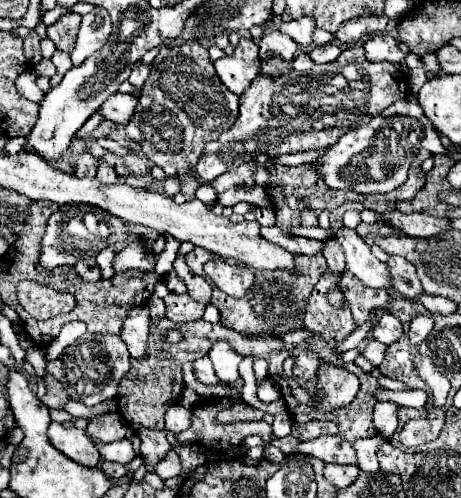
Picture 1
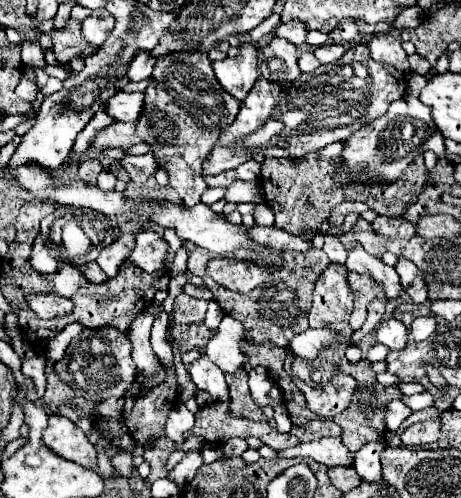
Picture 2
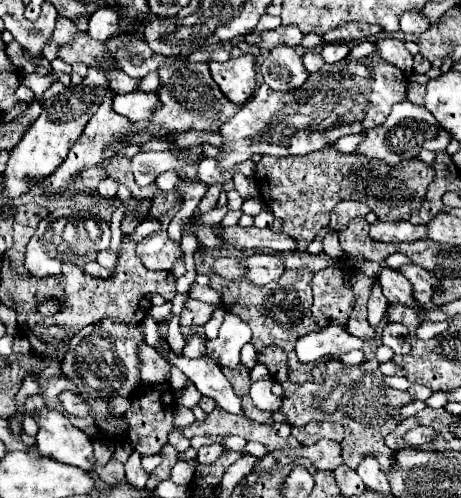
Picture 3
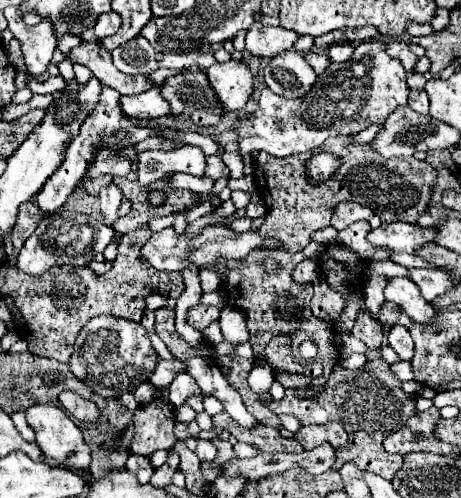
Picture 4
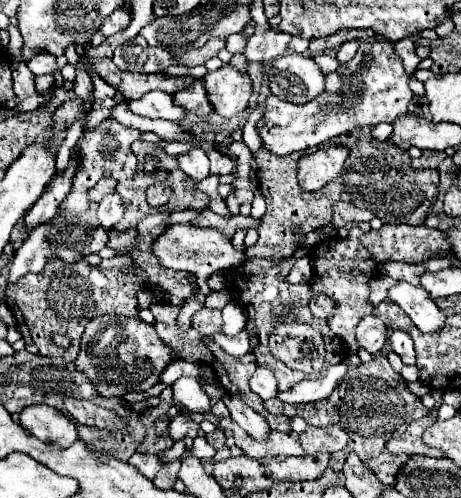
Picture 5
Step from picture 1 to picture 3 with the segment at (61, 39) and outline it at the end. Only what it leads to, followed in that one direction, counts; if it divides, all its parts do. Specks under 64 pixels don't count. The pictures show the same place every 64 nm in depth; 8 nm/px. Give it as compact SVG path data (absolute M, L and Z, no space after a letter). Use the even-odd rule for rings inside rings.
M76 32L74 40L68 42L68 44L62 44L58 46L58 58L68 62L68 64L74 64L74 62L84 62L86 66L94 60L94 58L104 58L108 60L106 56L106 46L98 40L90 40L84 32Z

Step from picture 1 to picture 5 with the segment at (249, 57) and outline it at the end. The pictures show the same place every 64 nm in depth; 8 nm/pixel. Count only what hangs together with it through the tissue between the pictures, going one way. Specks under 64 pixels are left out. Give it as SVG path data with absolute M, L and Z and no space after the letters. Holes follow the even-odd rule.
M232 64L208 72L204 76L204 86L214 110L224 118L242 112L252 94L252 78L246 72L236 70Z

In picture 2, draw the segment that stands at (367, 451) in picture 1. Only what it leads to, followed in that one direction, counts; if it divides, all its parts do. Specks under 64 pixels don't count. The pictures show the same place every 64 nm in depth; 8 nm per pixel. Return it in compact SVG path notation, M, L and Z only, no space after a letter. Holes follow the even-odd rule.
M384 440L368 442L356 452L354 456L354 468L360 474L362 480L368 482L380 482L382 480L382 468L380 468L380 452L386 446Z

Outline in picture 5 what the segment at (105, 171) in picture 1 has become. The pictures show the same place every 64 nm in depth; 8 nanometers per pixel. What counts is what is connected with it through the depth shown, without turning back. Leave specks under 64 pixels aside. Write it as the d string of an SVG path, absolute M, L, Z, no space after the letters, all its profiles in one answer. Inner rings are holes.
M118 192L106 194L98 206L98 224L106 230L110 230L124 214L124 200Z

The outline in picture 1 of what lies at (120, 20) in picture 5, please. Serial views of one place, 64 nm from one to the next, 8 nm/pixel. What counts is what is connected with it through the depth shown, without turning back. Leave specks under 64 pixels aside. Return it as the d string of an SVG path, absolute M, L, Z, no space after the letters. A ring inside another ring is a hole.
M94 8L90 14L86 14L82 18L80 32L72 50L72 64L78 66L96 50L100 50L106 44L110 32L112 32L112 22L104 8Z

